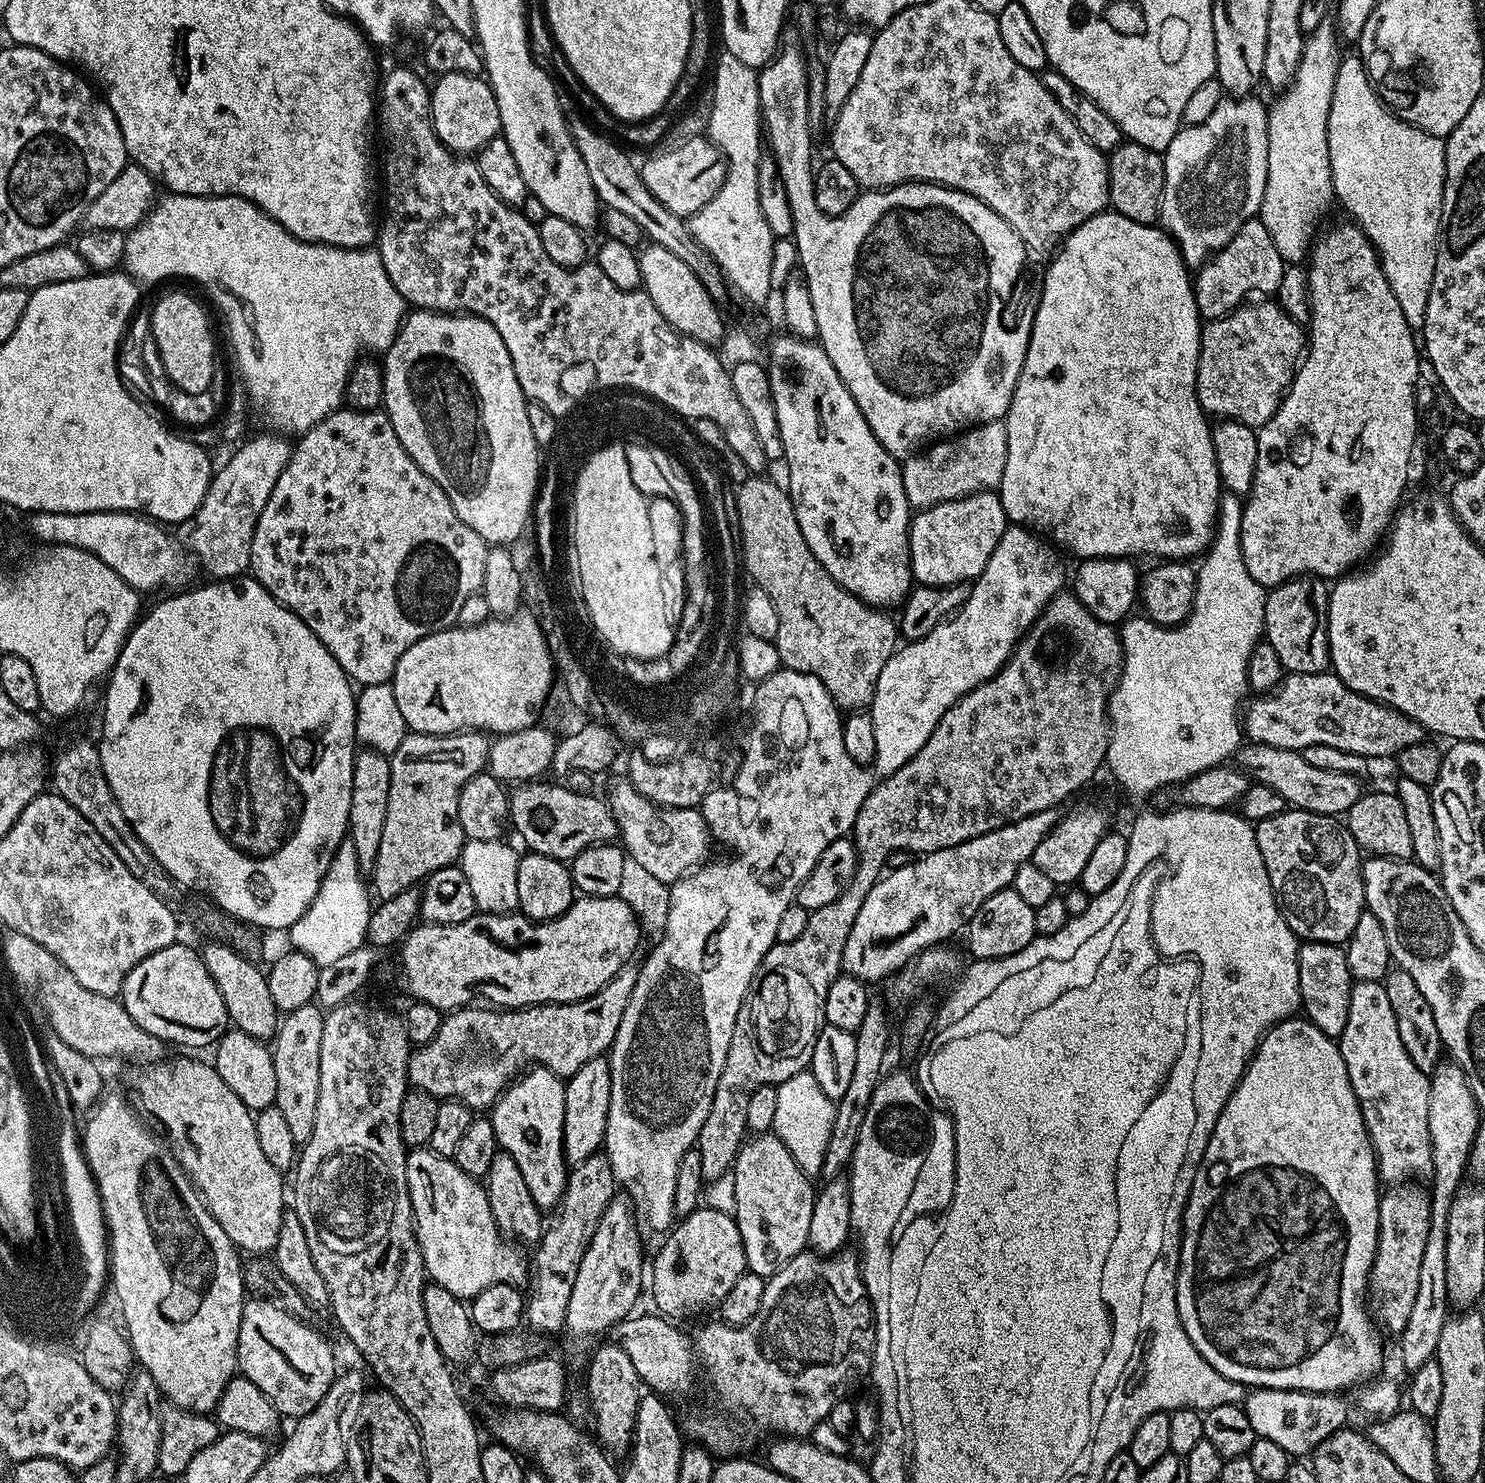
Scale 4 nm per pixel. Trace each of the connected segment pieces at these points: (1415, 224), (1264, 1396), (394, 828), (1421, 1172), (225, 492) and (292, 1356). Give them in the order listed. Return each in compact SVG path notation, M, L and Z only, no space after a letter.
M1345 55L1334 78L1334 98L1330 102L1328 119L1328 145L1332 167L1332 190L1338 204L1349 212L1356 227L1363 230L1376 248L1380 265L1402 306L1402 315L1414 330L1423 329L1426 318L1426 302L1430 302L1430 282L1434 282L1436 244L1440 240L1442 198L1446 182L1445 137L1426 134L1412 124L1401 120L1381 100L1372 86L1364 61L1359 55Z
M1252 1388L1245 1395L1242 1407L1246 1418L1250 1418L1250 1426L1254 1426L1257 1437L1275 1442L1288 1452L1289 1457L1304 1458L1313 1452L1317 1444L1321 1444L1327 1436L1339 1432L1349 1423L1348 1404L1343 1395L1335 1392L1295 1392L1289 1388Z
M479 730L453 732L447 736L409 734L405 736L402 746L398 746L398 750L391 753L392 773L390 774L390 802L386 802L386 826L382 830L382 842L378 845L378 858L374 862L374 866L370 873L371 887L374 889L374 892L374 887L376 887L377 897L379 897L380 900L394 898L394 894L402 894L402 890L415 888L421 882L427 880L431 872L453 867L453 865L459 861L460 852L464 849L466 837L462 830L462 822L458 822L458 798L462 794L462 786L466 786L466 782L470 782L470 778L474 778L480 772L485 771L488 763L489 745L489 737Z
M1357 980L1352 985L1352 990L1350 992L1350 1018L1346 1018L1346 1030L1342 1030L1342 1034L1338 1037L1338 1043L1340 1046L1340 1053L1342 1054L1342 1062L1346 1062L1346 1074L1350 1078L1350 1086L1354 1090L1354 1094L1358 1098L1358 1106L1362 1110L1362 1118L1366 1122L1366 1130L1368 1131L1368 1137L1372 1143L1372 1149L1376 1152L1376 1170L1380 1173L1381 1181L1385 1185L1395 1186L1397 1184L1403 1184L1405 1182L1411 1181L1413 1178L1420 1178L1416 1176L1427 1177L1432 1171L1432 1160L1431 1160L1431 1138L1429 1129L1429 1109L1430 1109L1430 1094L1431 1094L1431 1082L1429 1080L1429 1073L1418 1070L1418 1066L1414 1066L1414 1062L1410 1062L1410 1054L1406 1054L1406 1046L1402 1046L1402 1038L1398 1034L1398 1022L1394 1019L1394 1009L1390 1006L1390 997L1386 995L1386 990L1384 989L1383 983L1379 980Z
M268 435L272 436L245 439L236 448L237 452L221 468L219 465L215 469L208 493L196 513L178 525L179 543L191 553L195 563L200 563L212 575L209 577L216 580L230 580L249 571L250 546L254 542L258 518L266 507L266 498L270 498L270 490L274 490L274 482L278 482L278 474L282 474L292 456L293 445L287 444L283 435Z
M248 1298L244 1301L238 1330L236 1363L239 1371L254 1382L254 1386L258 1386L266 1398L270 1398L272 1405L284 1418L310 1414L310 1410L314 1410L314 1406L326 1398L326 1390L330 1390L338 1375L336 1356L331 1346L300 1319L299 1315L289 1312L283 1303L275 1299Z

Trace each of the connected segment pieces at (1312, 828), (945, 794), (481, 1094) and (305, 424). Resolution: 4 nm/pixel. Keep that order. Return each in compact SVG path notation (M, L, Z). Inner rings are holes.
M1293 807L1277 816L1255 821L1254 827L1258 850L1262 850L1262 862L1266 862L1266 874L1270 874L1270 886L1276 895L1276 905L1293 934L1304 942L1347 945L1354 934L1354 926L1358 926L1358 918L1366 911L1360 869L1362 849L1354 842L1347 827L1339 819Z
M1061 594L1054 597L1048 607L1044 609L1043 614L1032 624L1032 628L1025 634L1016 649L1012 651L1011 658L1003 664L986 682L982 682L974 690L966 693L961 700L934 726L934 734L926 738L926 746L918 750L894 774L883 777L873 787L872 793L862 802L862 810L858 810L858 818L854 822L850 833L851 839L856 846L856 869L854 878L842 890L842 894L830 906L822 906L808 914L806 928L802 934L795 940L781 944L779 942L772 945L772 949L765 954L754 978L748 987L746 998L738 1010L738 1018L734 1022L734 1034L730 1038L730 1050L726 1054L726 1066L722 1066L722 1074L718 1078L718 1086L714 1090L714 1102L710 1106L710 1114L706 1114L706 1122L702 1122L702 1130L698 1134L695 1147L700 1152L702 1158L702 1178L705 1182L711 1182L722 1178L723 1175L731 1173L733 1164L736 1163L736 1155L740 1152L740 1146L746 1139L748 1132L748 1123L746 1122L746 1105L750 1103L750 1094L758 1090L758 1086L767 1084L778 1086L786 1082L786 1078L794 1078L794 1074L805 1071L812 1063L812 1045L816 1042L816 1034L824 1024L824 1007L826 1006L826 990L836 981L836 977L841 975L844 959L842 950L846 950L846 938L850 938L850 926L854 926L854 918L858 918L858 910L862 910L862 902L866 902L866 894L876 885L882 873L885 871L888 859L895 852L916 852L912 854L923 854L925 852L937 852L950 846L958 846L970 838L978 838L990 830L998 830L1007 824L1018 822L1018 818L1026 818L1030 814L1038 814L1047 808L1056 808L1060 806L1067 796L1075 794L1079 788L1084 788L1096 776L1096 771L1102 768L1108 754L1108 737L1110 735L1110 721L1108 719L1108 693L1114 687L1114 681L1120 674L1120 667L1124 664L1124 647L1120 644L1120 633L1115 627L1090 614L1082 602L1078 602L1075 594Z
M629 962L624 965L619 976L602 986L602 990L587 996L585 1000L569 1004L534 1004L527 1008L469 1006L449 1011L441 1019L438 1034L434 1034L428 1044L419 1045L409 1055L408 1083L413 1089L429 1092L437 1098L459 1098L467 1108L488 1110L505 1088L529 1066L549 1068L561 1078L573 1076L579 1068L586 1066L586 1062L590 1062L590 1058L604 1056L611 1049L622 1022L622 1014L630 1002L637 971L637 965Z
M164 194L157 199L148 215L138 227L132 229L124 237L123 267L129 276L137 282L144 280L164 280L167 276L185 276L188 280L197 280L212 291L218 307L224 311L224 320L228 323L228 332L232 335L232 352L236 355L236 364L240 367L239 375L248 388L248 399L251 407L264 415L269 429L280 434L303 434L310 431L322 418L345 403L348 391L348 378L361 359L360 348L376 348L387 350L392 345L392 339L400 330L406 315L406 302L398 290L390 282L386 270L382 266L382 258L375 247L367 248L335 248L329 244L308 244L290 234L274 218L270 218L257 204L252 204L240 196L177 196Z

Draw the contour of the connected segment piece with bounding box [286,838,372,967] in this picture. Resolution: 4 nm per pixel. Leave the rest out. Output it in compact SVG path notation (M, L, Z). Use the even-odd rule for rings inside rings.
M346 838L338 846L311 904L286 932L291 942L289 945L295 951L310 957L317 967L331 964L365 943L372 901L368 898L367 883L362 879L363 873L358 871L356 866L354 846L352 841Z

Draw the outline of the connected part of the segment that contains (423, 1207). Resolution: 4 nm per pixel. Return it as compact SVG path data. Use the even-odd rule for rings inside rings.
M422 1147L408 1152L406 1182L416 1241L431 1283L468 1302L486 1286L529 1279L529 1265L524 1265L517 1245L502 1235L490 1210L488 1189L477 1177L462 1171L455 1160Z

